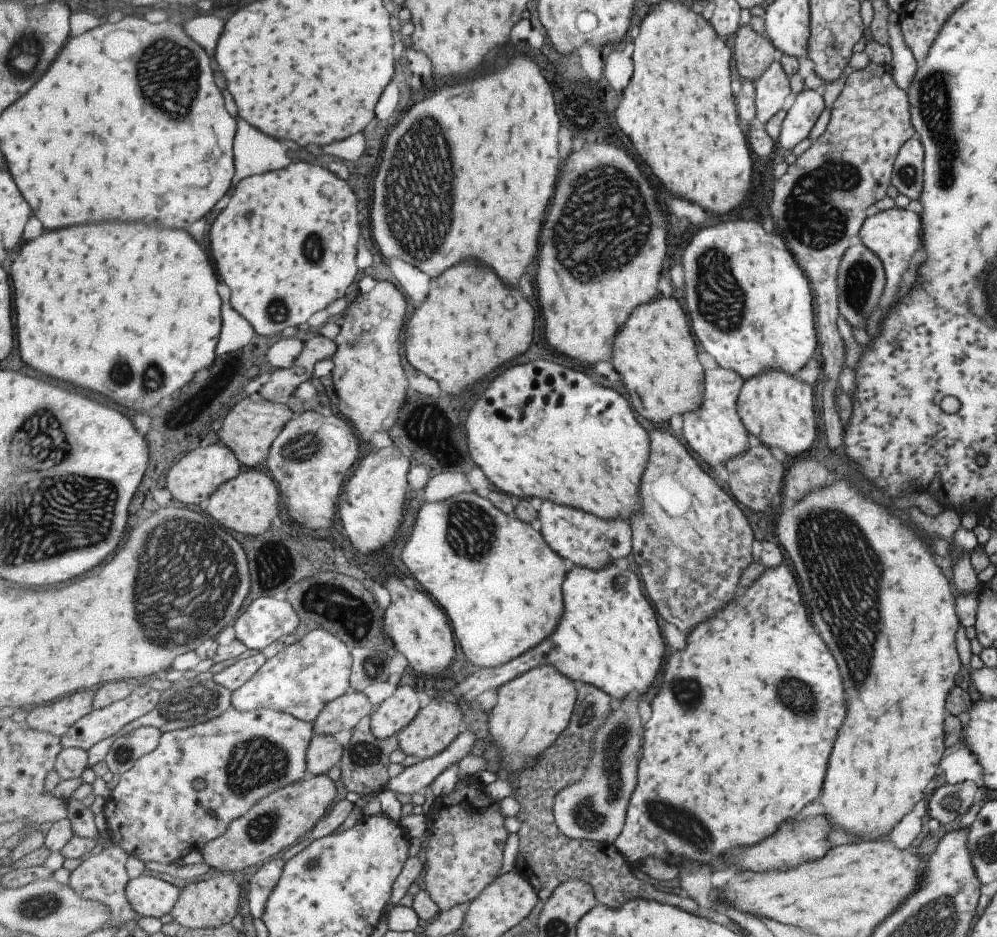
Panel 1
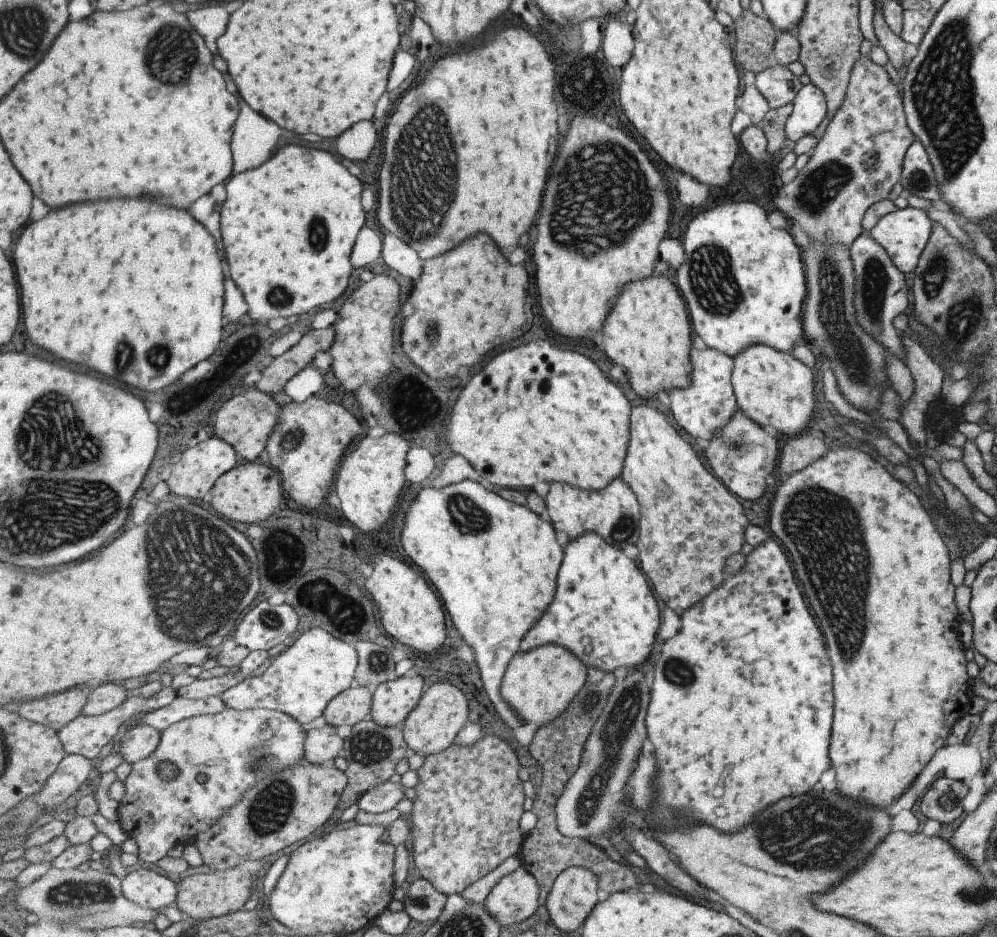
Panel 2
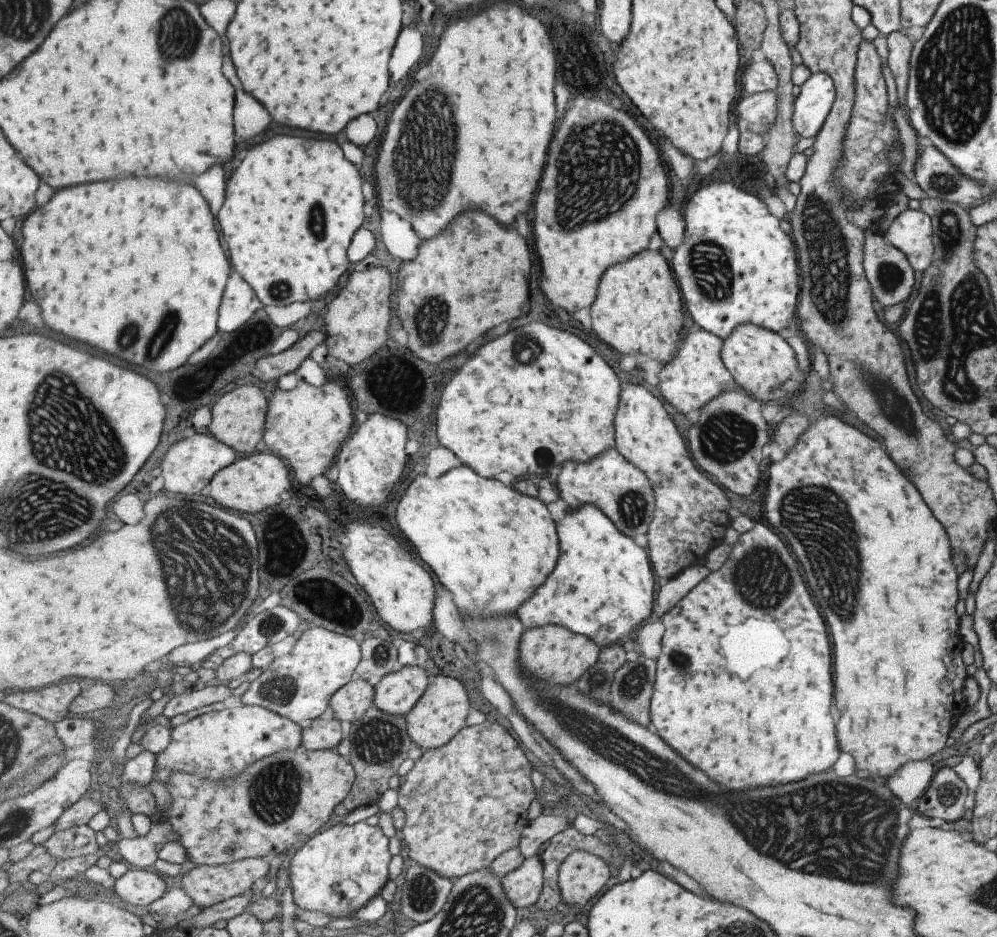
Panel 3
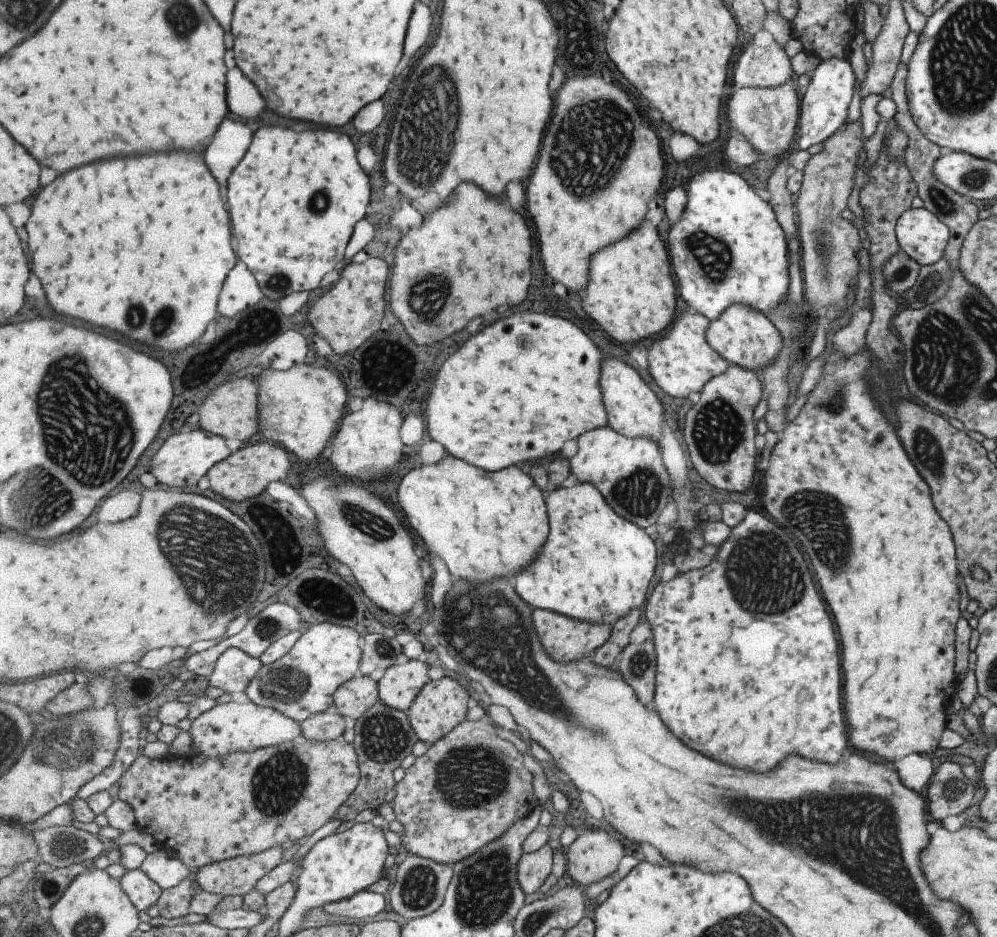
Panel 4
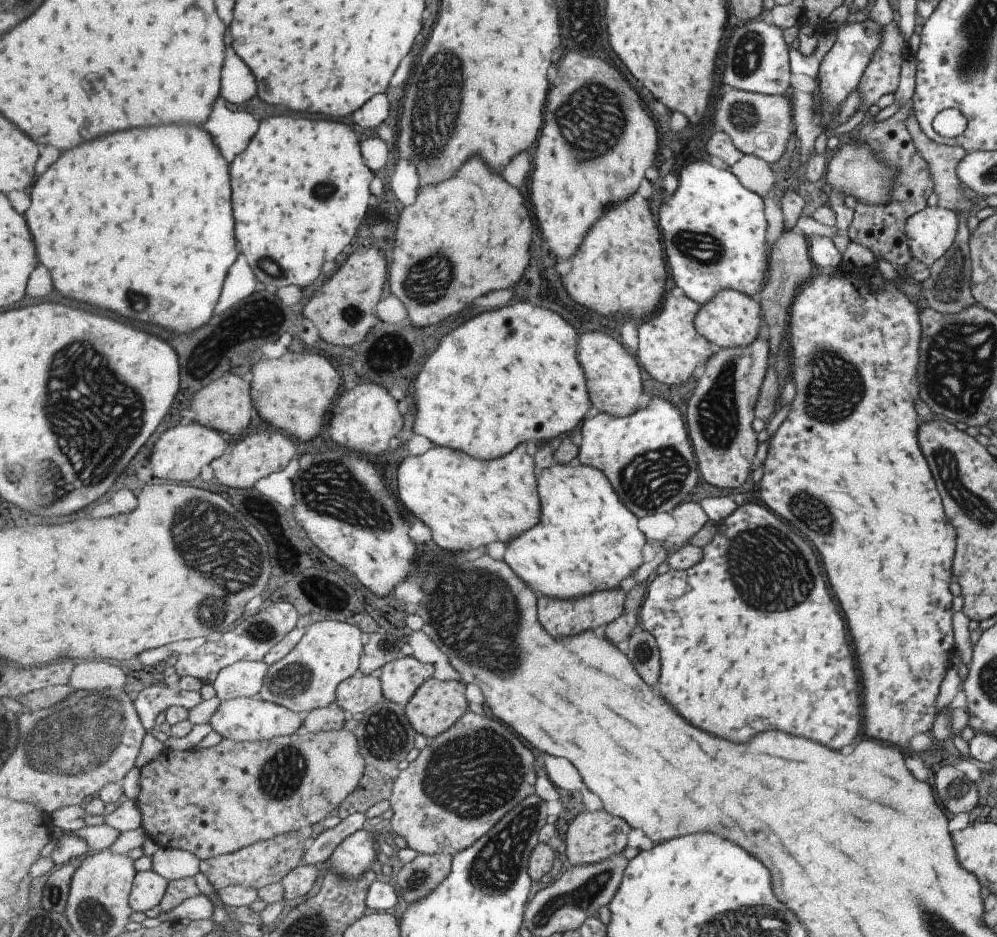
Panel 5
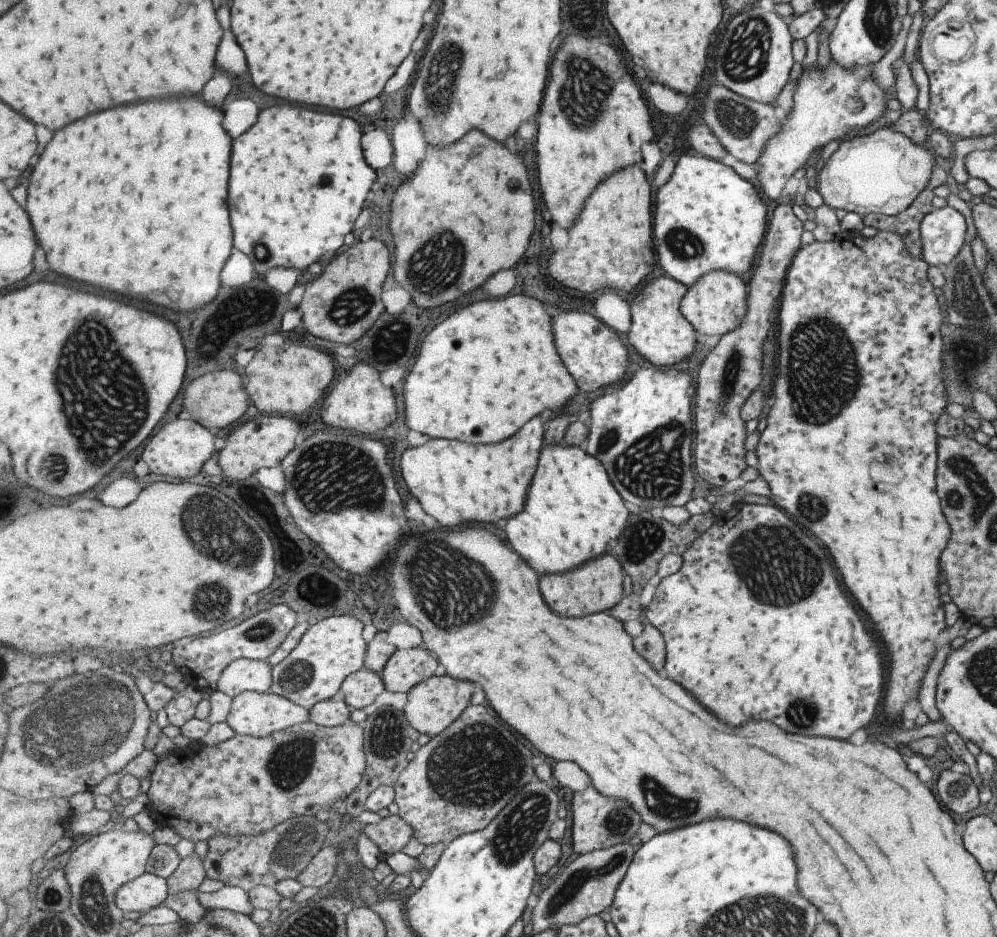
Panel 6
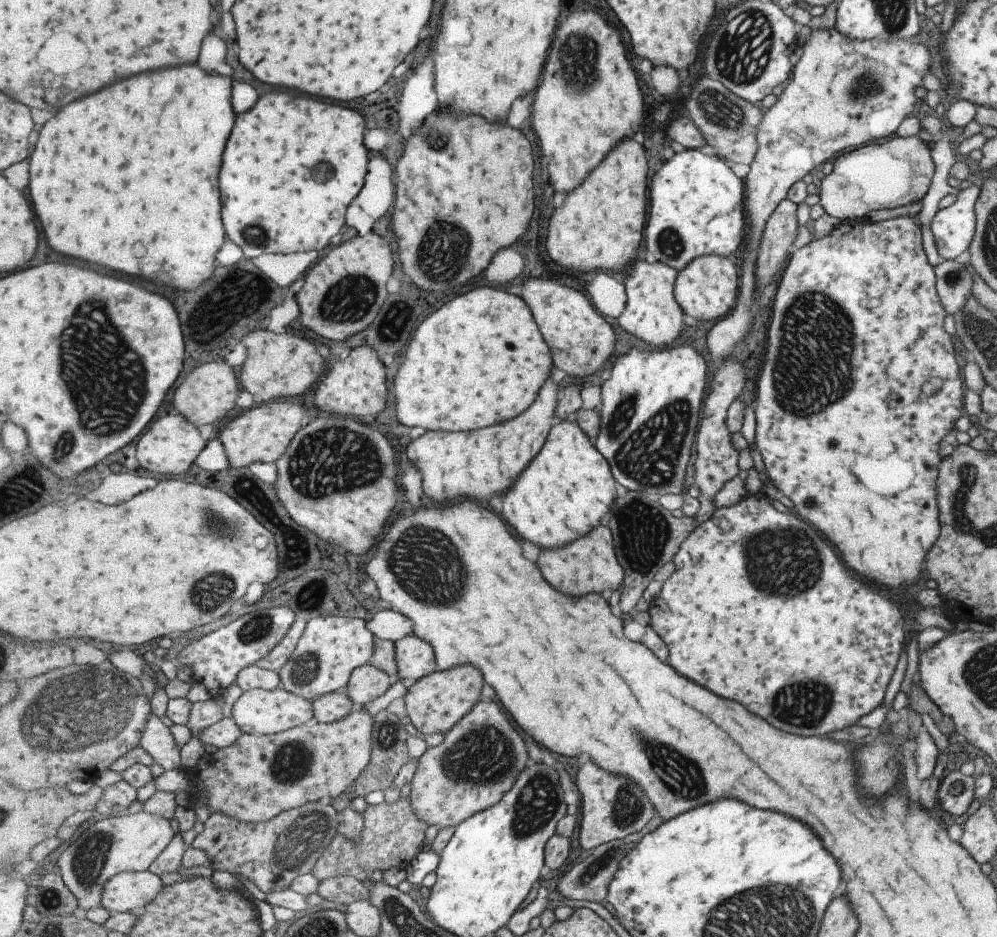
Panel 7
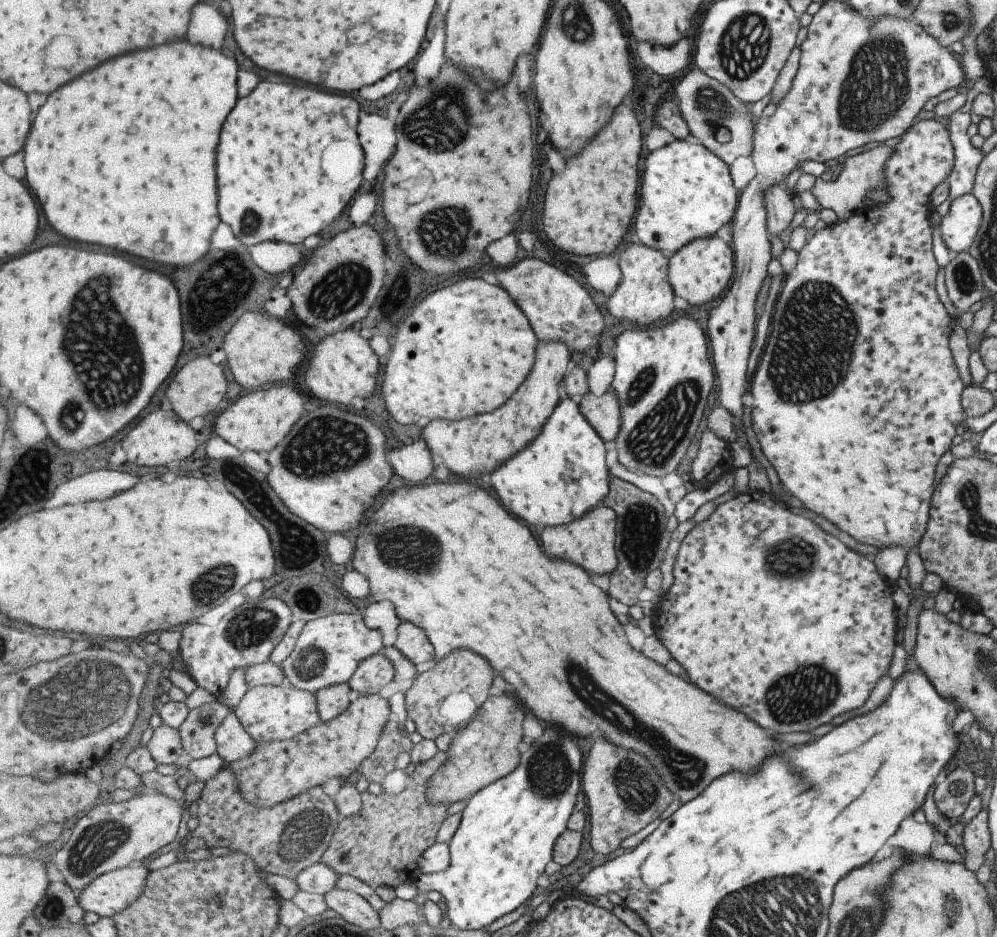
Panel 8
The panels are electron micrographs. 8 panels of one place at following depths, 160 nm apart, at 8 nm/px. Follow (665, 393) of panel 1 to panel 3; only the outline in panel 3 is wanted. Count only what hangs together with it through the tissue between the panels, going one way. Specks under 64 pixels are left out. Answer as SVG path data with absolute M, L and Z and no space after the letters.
M643 252L629 262L609 268L601 279L595 306L590 308L593 332L621 354L631 352L652 355L663 366L671 363L680 349L681 330L685 326L681 290L673 278L671 266L659 252Z

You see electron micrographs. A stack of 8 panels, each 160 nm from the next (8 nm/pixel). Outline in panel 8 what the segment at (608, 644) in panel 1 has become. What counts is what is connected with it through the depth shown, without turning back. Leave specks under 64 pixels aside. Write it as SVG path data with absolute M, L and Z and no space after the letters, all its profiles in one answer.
M565 394L541 434L525 450L504 462L491 478L501 502L533 528L565 526L583 518L604 504L612 482L602 436L585 418L579 403Z

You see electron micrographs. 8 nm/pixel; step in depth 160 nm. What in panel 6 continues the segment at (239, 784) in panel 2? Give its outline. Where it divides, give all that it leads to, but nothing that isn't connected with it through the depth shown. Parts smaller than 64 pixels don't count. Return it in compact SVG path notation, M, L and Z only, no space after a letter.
M242 692L234 698L231 712L226 720L235 734L252 737L268 737L276 732L291 729L310 720L310 710L299 706L291 699L276 695L273 692Z

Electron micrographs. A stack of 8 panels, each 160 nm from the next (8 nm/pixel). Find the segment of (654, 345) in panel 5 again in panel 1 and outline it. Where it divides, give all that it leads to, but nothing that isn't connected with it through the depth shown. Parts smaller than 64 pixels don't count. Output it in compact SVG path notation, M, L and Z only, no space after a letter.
M717 367L706 370L706 394L700 410L683 414L683 437L689 442L689 449L699 455L710 469L725 466L737 456L750 450L747 432L737 417L737 398L743 380L732 369Z

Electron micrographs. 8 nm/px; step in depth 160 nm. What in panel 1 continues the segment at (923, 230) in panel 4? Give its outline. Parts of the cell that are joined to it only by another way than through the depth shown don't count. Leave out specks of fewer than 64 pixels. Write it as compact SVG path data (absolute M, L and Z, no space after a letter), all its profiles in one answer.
M894 207L891 210L885 210L865 218L865 222L863 222L857 235L856 241L862 243L865 248L871 250L871 253L874 253L879 258L886 279L882 294L878 299L878 308L875 310L875 316L871 316L871 320L867 320L864 323L865 326L862 326L862 328L865 328L867 335L877 336L883 312L891 304L895 304L899 288L903 288L903 274L907 272L909 260L911 260L913 253L921 248L921 218L913 212L909 212L909 210Z

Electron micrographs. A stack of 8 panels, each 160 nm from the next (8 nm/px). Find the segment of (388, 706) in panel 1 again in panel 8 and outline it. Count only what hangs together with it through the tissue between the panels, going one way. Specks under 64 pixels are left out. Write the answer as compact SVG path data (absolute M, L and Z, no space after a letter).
M403 621L393 643L412 663L421 664L435 658L436 650L427 633L415 623Z

